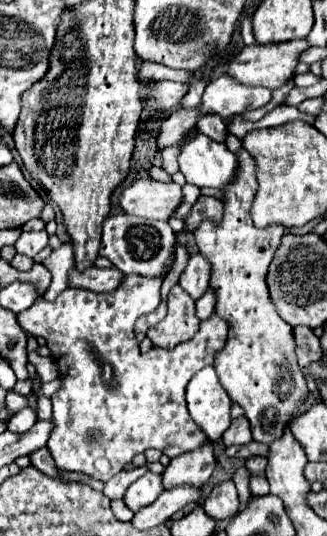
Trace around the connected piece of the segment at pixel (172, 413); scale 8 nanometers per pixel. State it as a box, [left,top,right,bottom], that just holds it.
[17,274,229,482]

